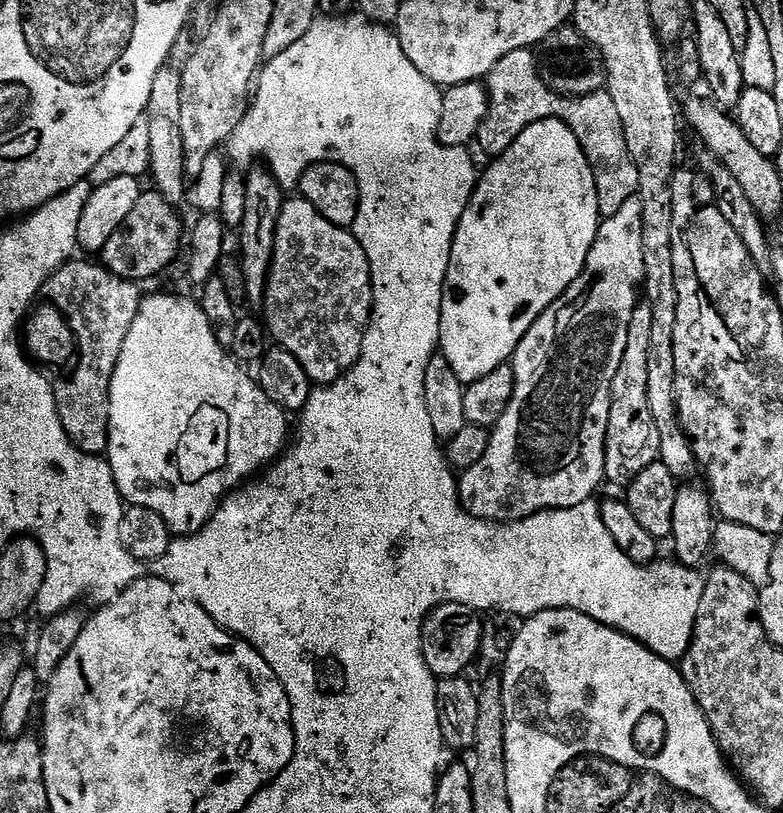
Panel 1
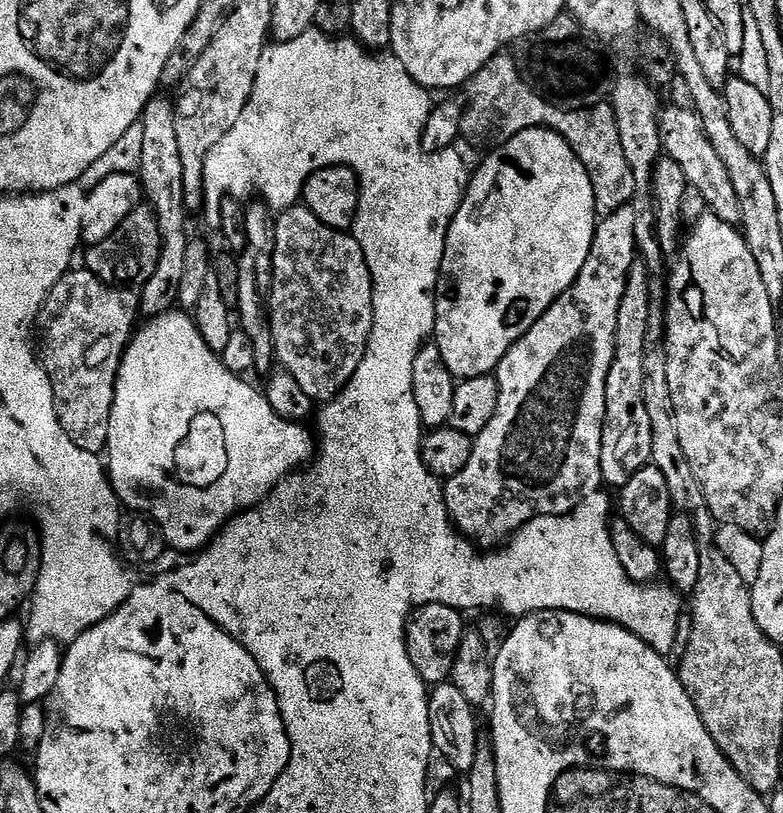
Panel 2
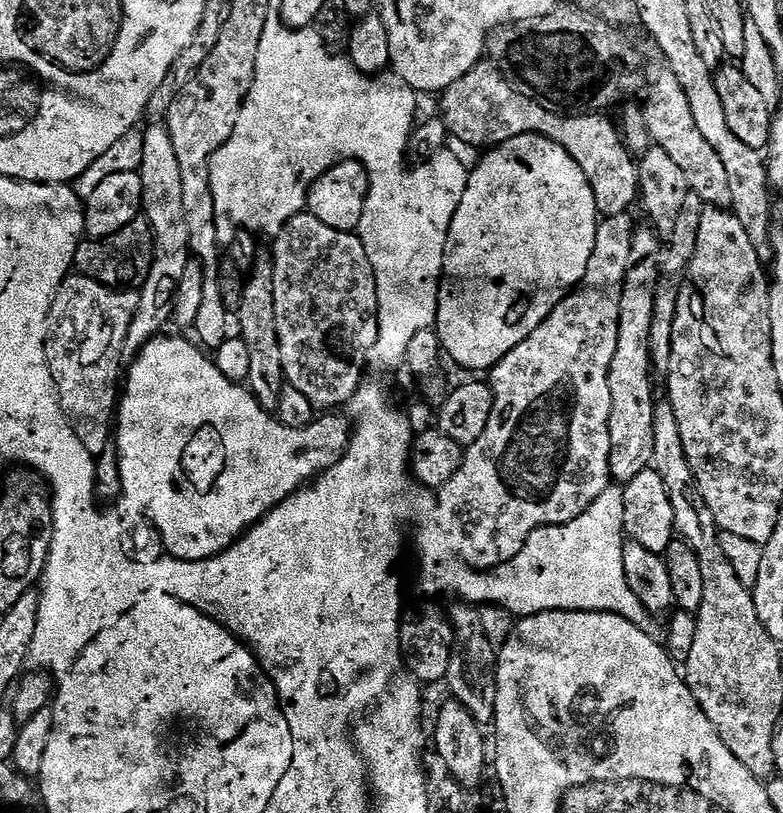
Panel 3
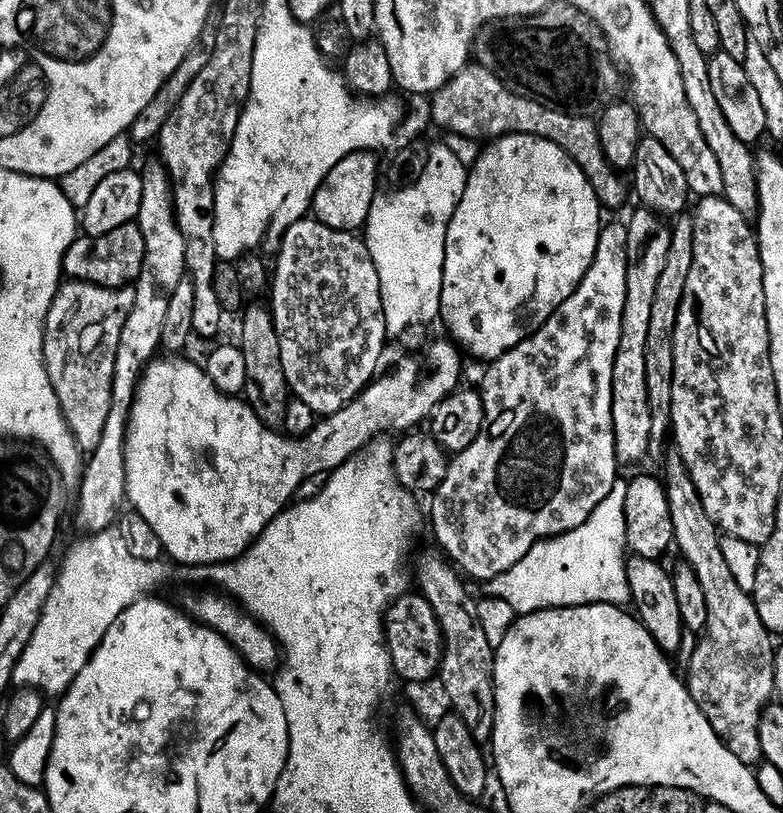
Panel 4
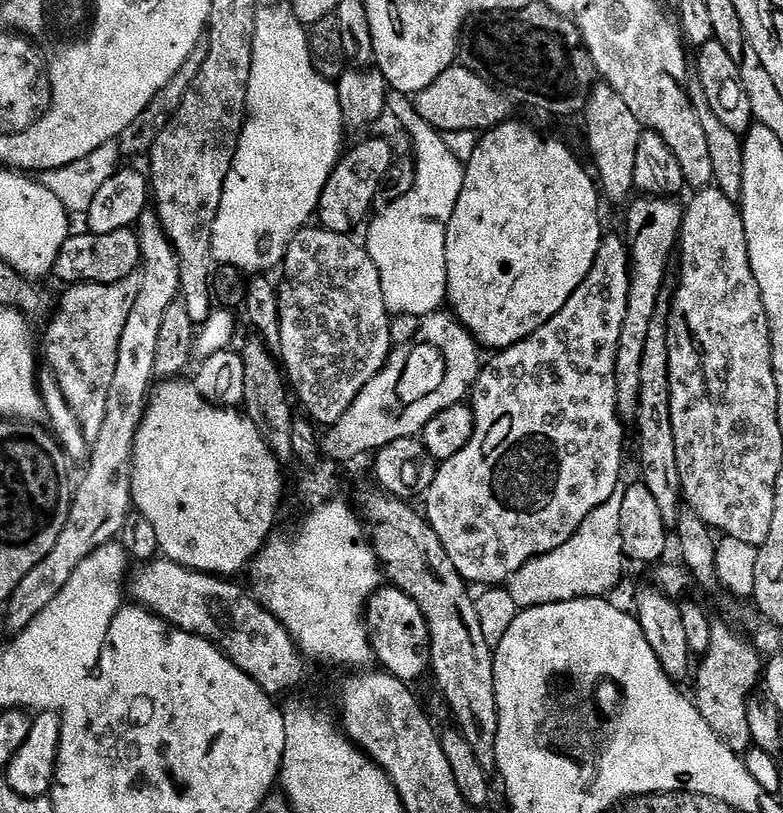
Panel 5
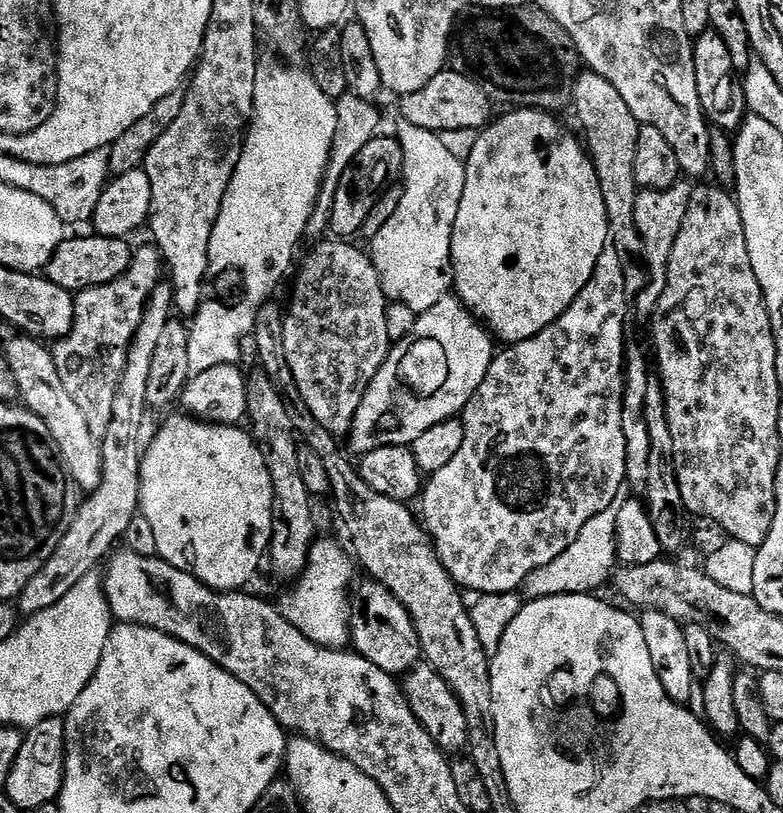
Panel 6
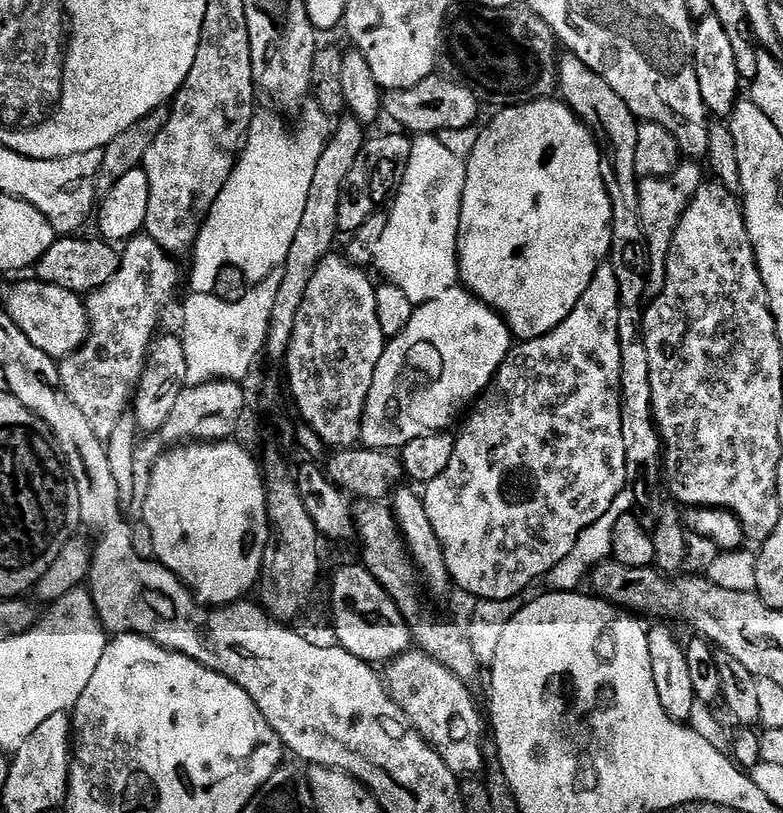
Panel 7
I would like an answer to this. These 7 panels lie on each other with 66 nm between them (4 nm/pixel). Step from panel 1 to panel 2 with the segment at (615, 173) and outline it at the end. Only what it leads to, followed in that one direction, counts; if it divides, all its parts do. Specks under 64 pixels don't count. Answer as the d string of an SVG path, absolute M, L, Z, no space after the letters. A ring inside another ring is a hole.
M508 54L495 56L486 67L478 70L478 74L468 81L466 91L468 104L463 105L460 130L466 142L481 150L491 150L510 142L510 138L523 128L552 128L566 138L582 166L586 166L586 174L590 174L590 182L594 186L597 217L614 214L635 197L634 174L630 170L630 162L626 162L626 154L622 154L622 138L618 138L618 122L611 103L583 110L565 110L554 107L539 94L524 96L530 92L529 85L522 82L520 68ZM520 96L524 97L520 100Z

